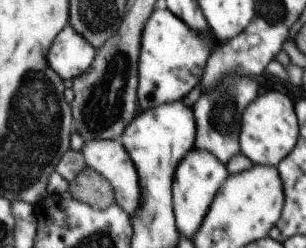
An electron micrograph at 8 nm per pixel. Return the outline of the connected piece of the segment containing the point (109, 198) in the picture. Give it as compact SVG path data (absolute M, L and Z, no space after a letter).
M90 167L78 172L78 177L69 183L72 197L93 208L108 208L116 203L110 182Z

